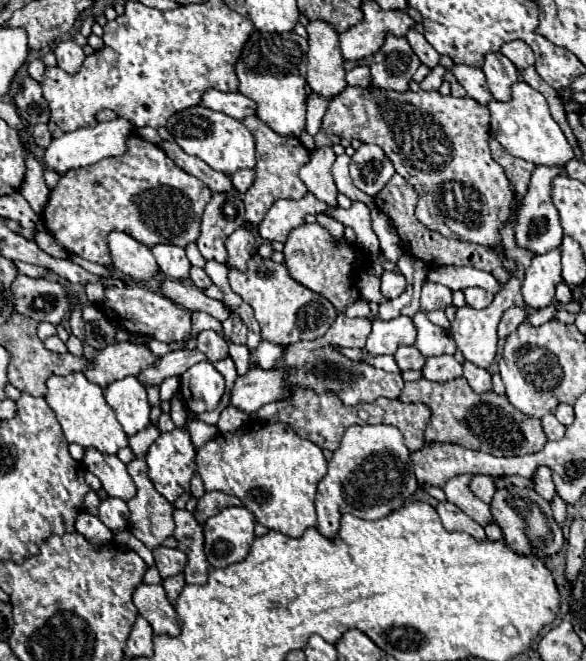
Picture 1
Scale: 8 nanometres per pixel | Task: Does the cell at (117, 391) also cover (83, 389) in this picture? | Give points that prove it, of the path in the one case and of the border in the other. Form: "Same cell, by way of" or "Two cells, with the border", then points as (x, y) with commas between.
Two cells, with the border (103, 389), (106, 402), (116, 413), (119, 425), (122, 425), (124, 432), (129, 437)

